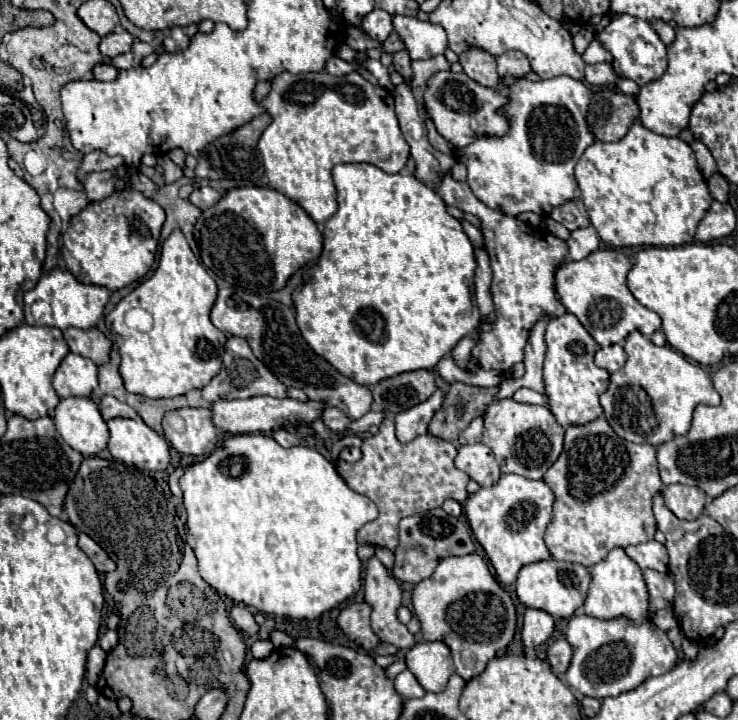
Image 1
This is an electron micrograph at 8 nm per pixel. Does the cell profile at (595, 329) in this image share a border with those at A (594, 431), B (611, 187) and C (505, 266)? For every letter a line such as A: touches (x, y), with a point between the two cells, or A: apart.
A: apart
B: touches (614, 247)
C: touches (555, 288)

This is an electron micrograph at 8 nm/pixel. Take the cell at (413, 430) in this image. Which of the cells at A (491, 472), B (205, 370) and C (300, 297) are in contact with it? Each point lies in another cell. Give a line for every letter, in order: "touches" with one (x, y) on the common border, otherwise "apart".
A: apart
B: apart
C: apart

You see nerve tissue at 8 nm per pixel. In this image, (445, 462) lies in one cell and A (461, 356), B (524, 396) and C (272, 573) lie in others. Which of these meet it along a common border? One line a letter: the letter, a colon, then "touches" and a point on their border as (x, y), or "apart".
A: apart
B: apart
C: touches (362, 494)

